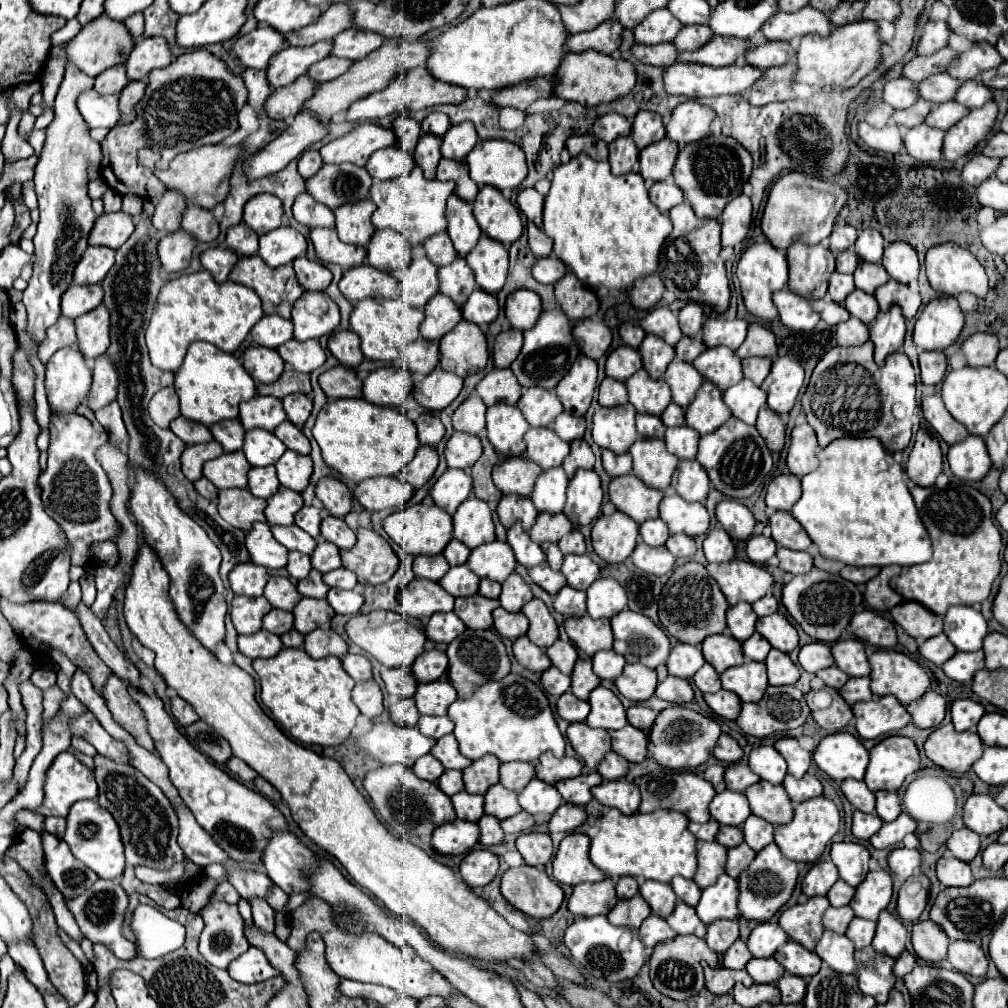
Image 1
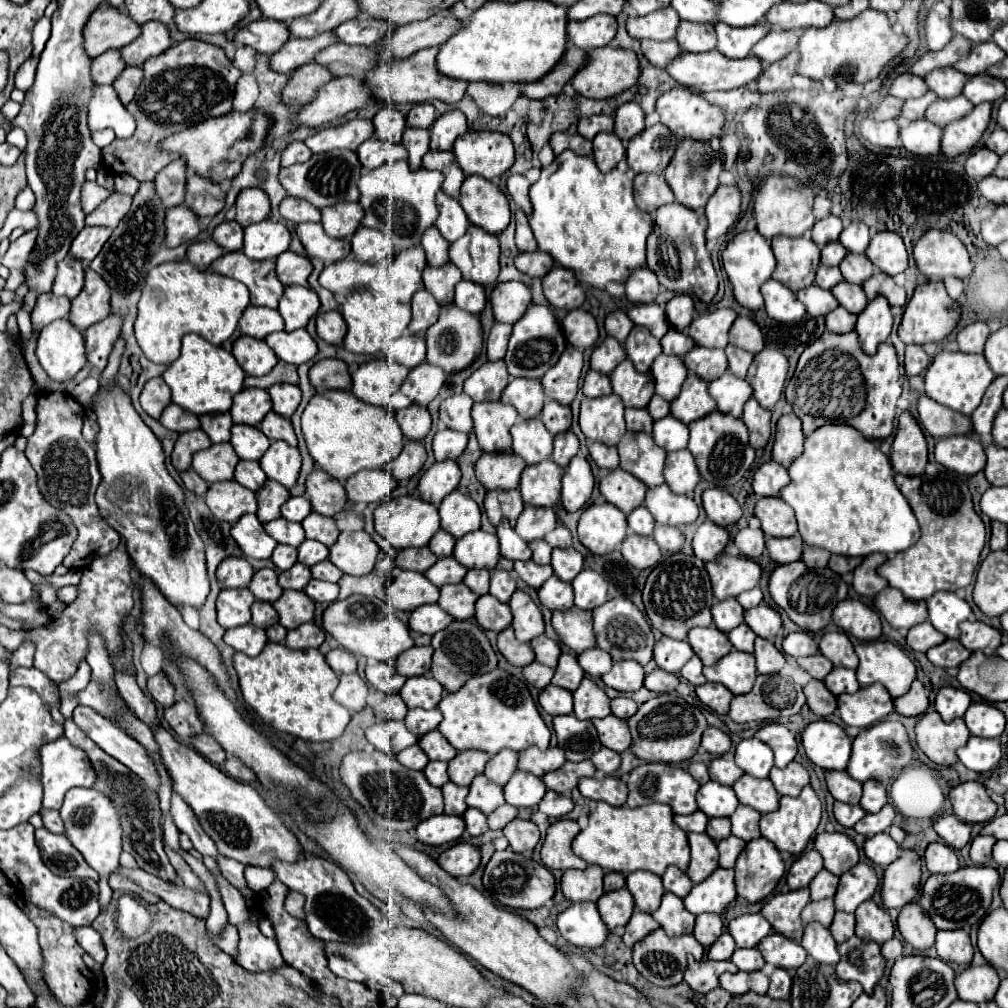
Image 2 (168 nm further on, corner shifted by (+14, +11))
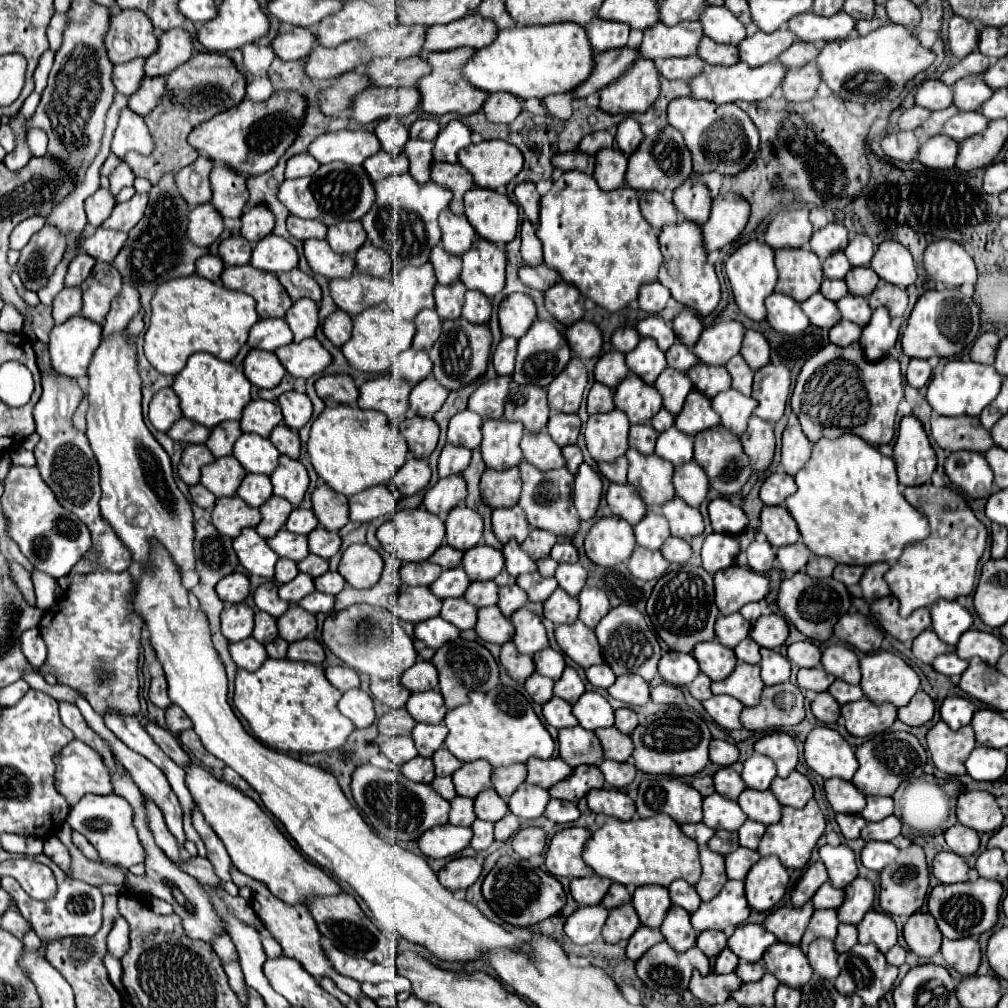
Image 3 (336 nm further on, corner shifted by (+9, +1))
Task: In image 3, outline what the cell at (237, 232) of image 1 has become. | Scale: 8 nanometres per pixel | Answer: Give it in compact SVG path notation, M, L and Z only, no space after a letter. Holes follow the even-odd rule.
M231 235L219 245L219 257L225 265L247 265L251 259L251 251L253 245L241 235Z

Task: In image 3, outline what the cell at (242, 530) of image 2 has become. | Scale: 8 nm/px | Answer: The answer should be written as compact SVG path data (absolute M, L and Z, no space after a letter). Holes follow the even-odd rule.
M255 529L241 531L239 537L233 539L233 549L239 557L239 563L251 573L265 579L271 579L275 573L277 553L269 549L263 537L255 533Z

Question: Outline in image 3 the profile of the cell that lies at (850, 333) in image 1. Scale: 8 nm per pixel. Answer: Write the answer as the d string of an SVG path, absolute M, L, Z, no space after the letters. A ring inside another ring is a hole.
M845 319L841 323L837 323L829 331L831 343L835 343L839 347L845 347L845 345L849 345L853 341L859 341L859 335L861 335L861 327L855 325L855 323L851 323L851 321L845 321Z

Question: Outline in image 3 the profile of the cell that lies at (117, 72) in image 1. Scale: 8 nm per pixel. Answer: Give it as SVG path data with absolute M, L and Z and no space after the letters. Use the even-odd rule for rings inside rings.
M133 59L129 63L115 65L115 71L113 71L115 89L123 95L133 95L141 87L141 81L145 79L143 65L145 65L145 59Z

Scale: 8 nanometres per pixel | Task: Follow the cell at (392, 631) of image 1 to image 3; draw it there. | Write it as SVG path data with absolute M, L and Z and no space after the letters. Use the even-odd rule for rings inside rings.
M367 603L351 605L343 611L329 613L323 623L323 643L347 667L377 679L399 679L403 671L409 669L417 659L413 641L401 629L399 619L389 609L373 607Z

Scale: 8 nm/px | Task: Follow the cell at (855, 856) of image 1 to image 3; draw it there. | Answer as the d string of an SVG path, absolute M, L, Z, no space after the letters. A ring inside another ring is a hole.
M823 845L823 847L819 847L819 855L827 867L829 881L833 883L833 887L843 889L857 877L855 853L849 847L845 847L845 845L839 845L839 847Z

